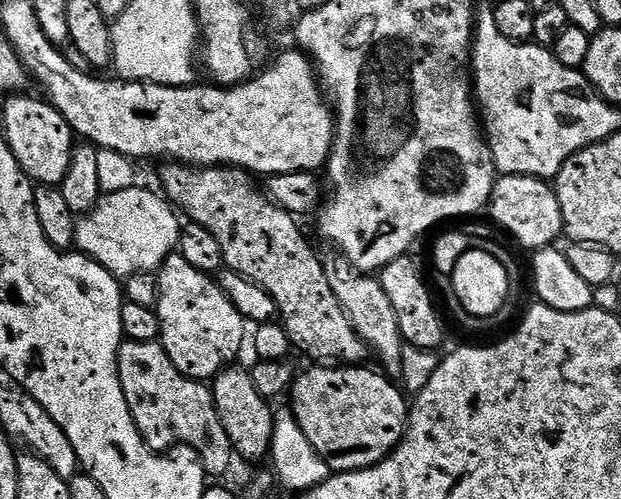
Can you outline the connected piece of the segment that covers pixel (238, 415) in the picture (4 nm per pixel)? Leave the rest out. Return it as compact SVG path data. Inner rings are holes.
M230 367L221 370L212 378L213 402L219 415L219 423L223 423L223 431L227 431L227 439L231 439L234 454L245 461L261 461L270 456L273 443L274 410L269 409L270 402L259 391L255 391L252 372L248 368Z

